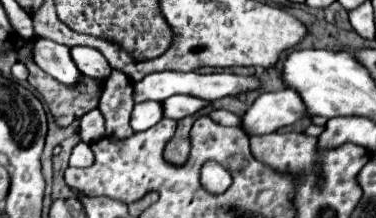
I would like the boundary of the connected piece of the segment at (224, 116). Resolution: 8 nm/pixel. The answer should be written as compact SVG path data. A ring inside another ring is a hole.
M213 109L209 113L209 117L221 125L231 125L231 123L239 123L239 117L233 115L231 111L225 111L225 109Z

